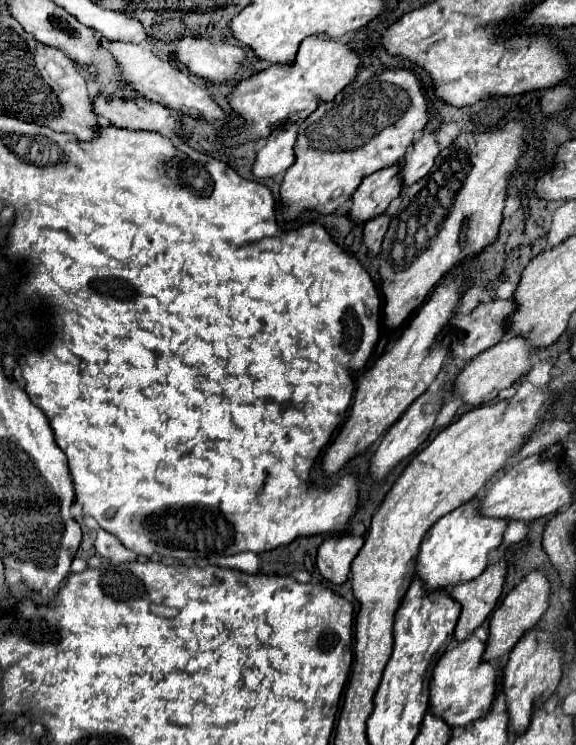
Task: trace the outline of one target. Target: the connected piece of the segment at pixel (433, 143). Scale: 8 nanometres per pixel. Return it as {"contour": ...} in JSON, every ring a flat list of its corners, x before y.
{"contour":[[439,130,423,132,423,136,407,152,405,166,403,166,403,184,405,186,423,178,431,170,431,166,435,164,435,158,439,154,437,136,439,136]]}

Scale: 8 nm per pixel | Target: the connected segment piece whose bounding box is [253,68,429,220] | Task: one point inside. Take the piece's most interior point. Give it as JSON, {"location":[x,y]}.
{"location":[367,127]}

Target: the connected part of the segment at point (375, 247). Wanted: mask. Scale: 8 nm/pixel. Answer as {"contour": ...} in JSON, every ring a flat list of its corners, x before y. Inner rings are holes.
{"contour":[[381,214,381,216,375,216,371,222,365,224,365,230,363,230,363,242,365,246,369,248,369,254,375,256,381,248,381,242,383,242,383,236,389,228,389,222,391,218,387,214]]}

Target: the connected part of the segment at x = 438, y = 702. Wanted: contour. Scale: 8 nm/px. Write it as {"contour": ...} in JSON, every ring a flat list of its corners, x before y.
{"contour":[[473,634,467,640,463,640,457,648,447,650,433,670,433,680,429,688,429,708,439,718,445,718,445,722,453,728,467,726,469,722,487,716,487,712,493,706,497,692,497,666,495,662,485,660,483,652,485,642,481,642]]}

